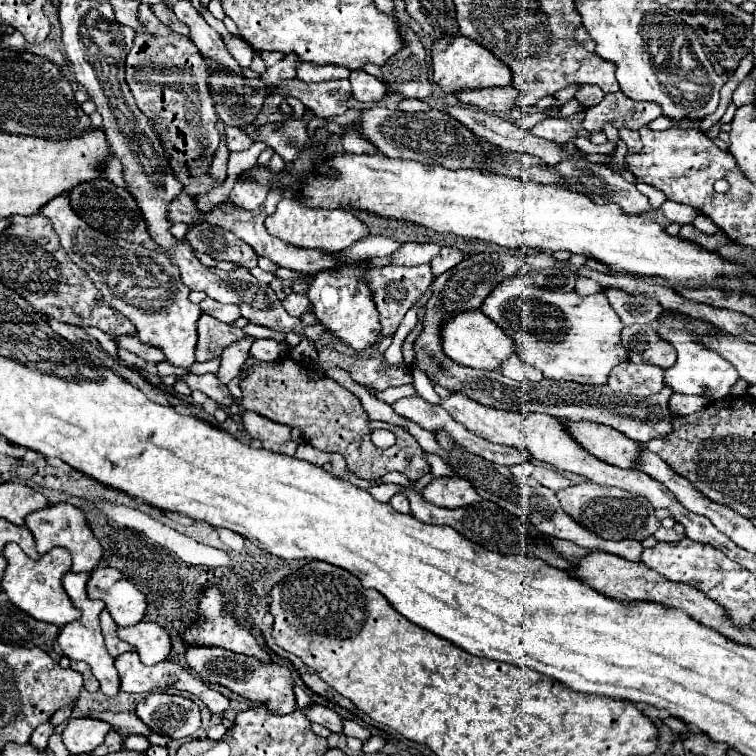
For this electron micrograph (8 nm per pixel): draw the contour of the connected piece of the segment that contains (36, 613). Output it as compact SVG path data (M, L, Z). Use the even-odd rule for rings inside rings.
M8 544L4 548L4 558L8 560L8 568L6 568L6 574L2 580L2 588L8 594L10 602L20 606L20 610L24 610L26 614L32 614L32 618L36 618L36 620L58 624L58 626L70 624L82 616L80 610L74 608L74 604L70 602L70 598L62 586L62 576L72 566L72 558L66 548L52 548L40 560L32 560L22 552L20 546Z

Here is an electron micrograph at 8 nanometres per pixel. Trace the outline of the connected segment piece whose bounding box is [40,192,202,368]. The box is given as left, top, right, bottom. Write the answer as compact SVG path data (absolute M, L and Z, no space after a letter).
M68 192L66 194L60 194L56 198L52 198L48 204L44 204L40 208L40 214L50 218L56 234L60 236L60 244L62 248L66 250L66 254L80 266L86 270L86 274L92 278L94 286L102 292L104 300L118 312L122 312L134 326L136 326L136 332L138 332L138 338L144 338L146 342L152 342L152 346L158 346L170 364L174 366L182 366L182 368L188 368L196 362L196 356L194 356L194 348L196 348L196 340L198 340L198 334L196 334L196 322L202 314L202 310L192 304L188 300L188 294L190 294L190 288L182 282L180 278L180 270L178 266L170 260L168 254L164 252L152 252L152 250L146 250L144 246L138 246L138 244L130 244L130 242L120 242L120 240L110 240L108 236L100 234L98 230L90 228L70 206L70 200L68 200Z

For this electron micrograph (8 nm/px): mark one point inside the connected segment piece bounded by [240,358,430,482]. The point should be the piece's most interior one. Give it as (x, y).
(331, 418)

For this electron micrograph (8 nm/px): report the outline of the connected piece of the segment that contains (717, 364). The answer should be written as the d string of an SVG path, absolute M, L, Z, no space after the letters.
M662 324L656 330L656 334L660 336L660 340L672 344L678 352L676 364L672 368L664 370L664 384L670 386L672 392L676 392L676 394L700 394L700 396L704 392L710 392L712 400L720 400L720 398L726 398L730 394L732 384L738 380L738 372L726 358L722 358L716 350L708 350L696 336L692 336L686 330L674 330L674 328L668 328Z

